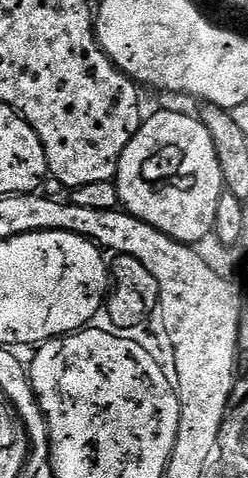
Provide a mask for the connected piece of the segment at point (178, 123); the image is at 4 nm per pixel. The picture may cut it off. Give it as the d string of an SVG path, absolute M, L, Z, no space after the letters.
M159 111L140 122L137 133L125 153L119 158L119 168L114 177L114 185L119 194L122 210L128 215L145 221L153 229L165 233L180 245L199 243L215 230L217 221L217 201L225 194L221 164L217 149L208 129L194 114L182 115L179 111Z

